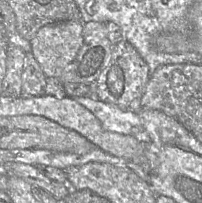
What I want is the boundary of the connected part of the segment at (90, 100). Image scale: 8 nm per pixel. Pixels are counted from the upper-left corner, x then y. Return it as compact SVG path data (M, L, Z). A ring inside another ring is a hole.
M93 86L93 94L83 97L74 97L74 99L79 104L83 105L88 110L90 110L96 116L96 118L101 122L102 127L106 131L115 132L124 135L132 135L144 143L150 143L149 136L142 125L142 121L138 114L138 111L131 109L121 109L117 105L100 101L94 96L94 86Z

